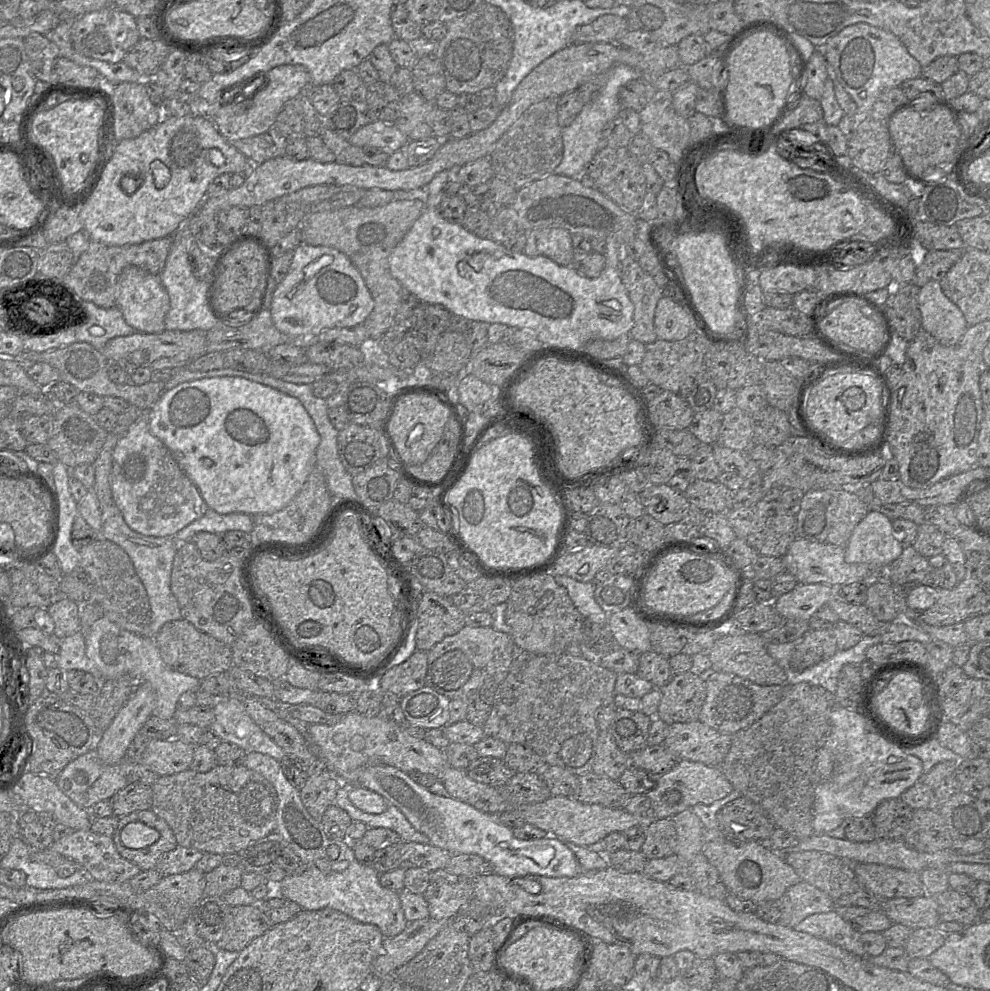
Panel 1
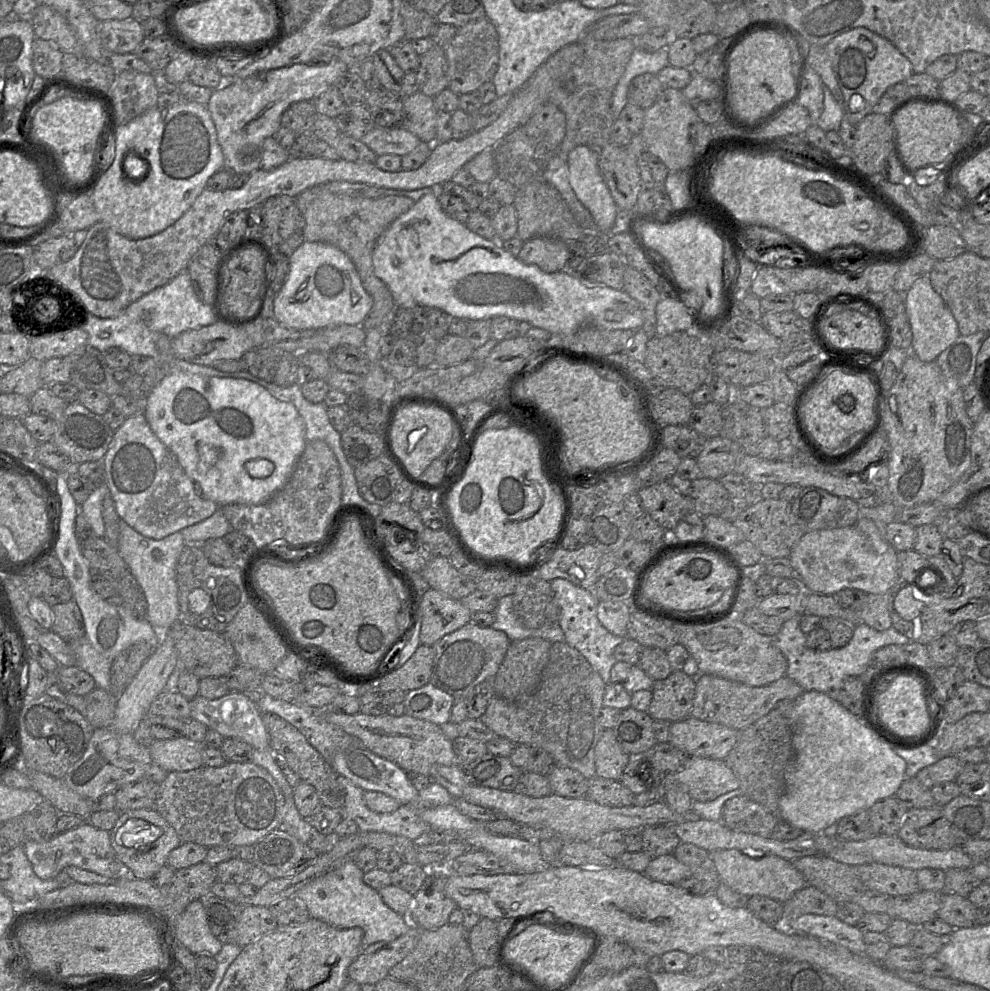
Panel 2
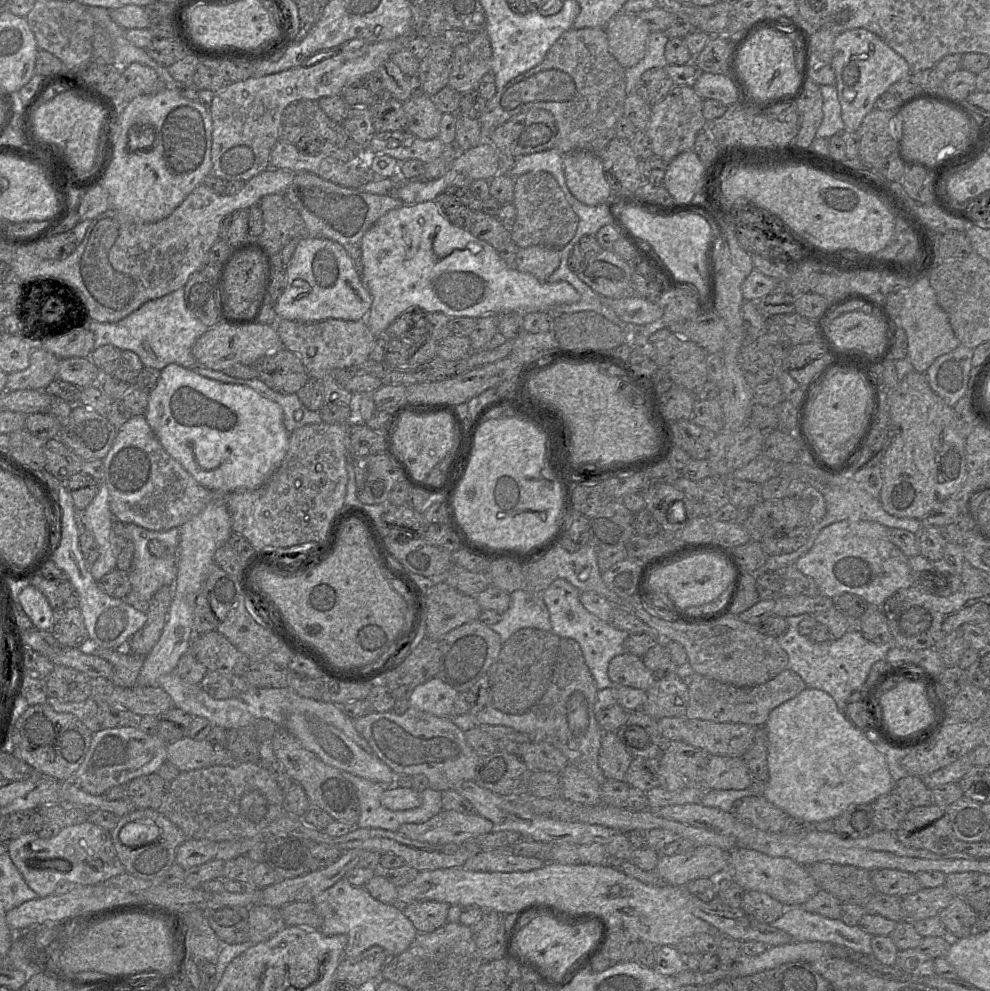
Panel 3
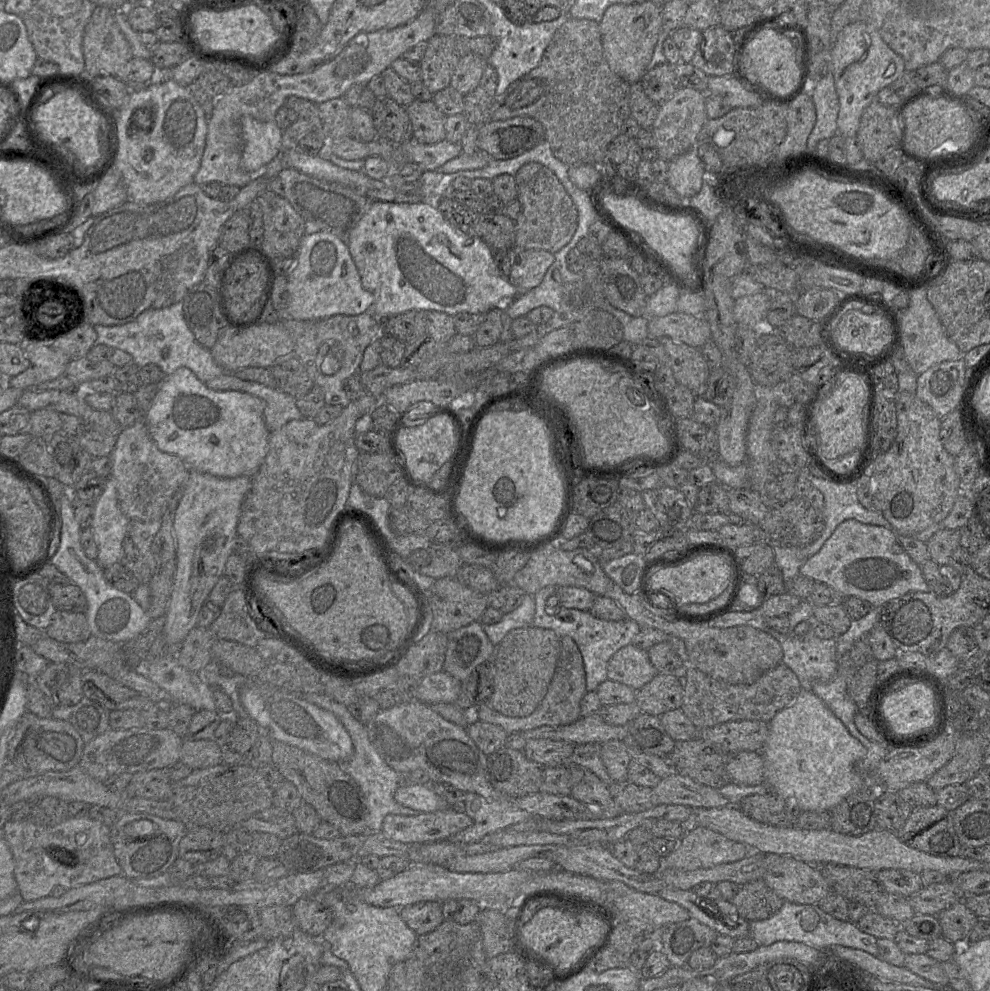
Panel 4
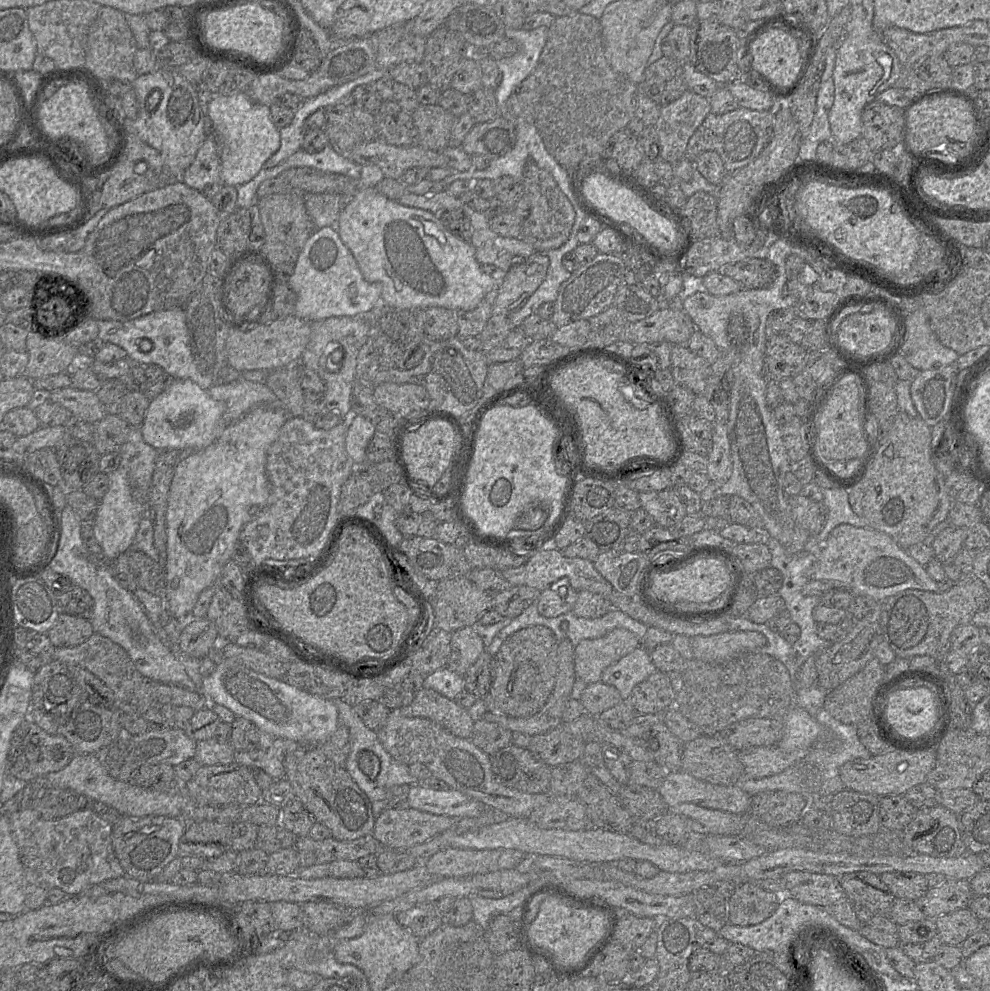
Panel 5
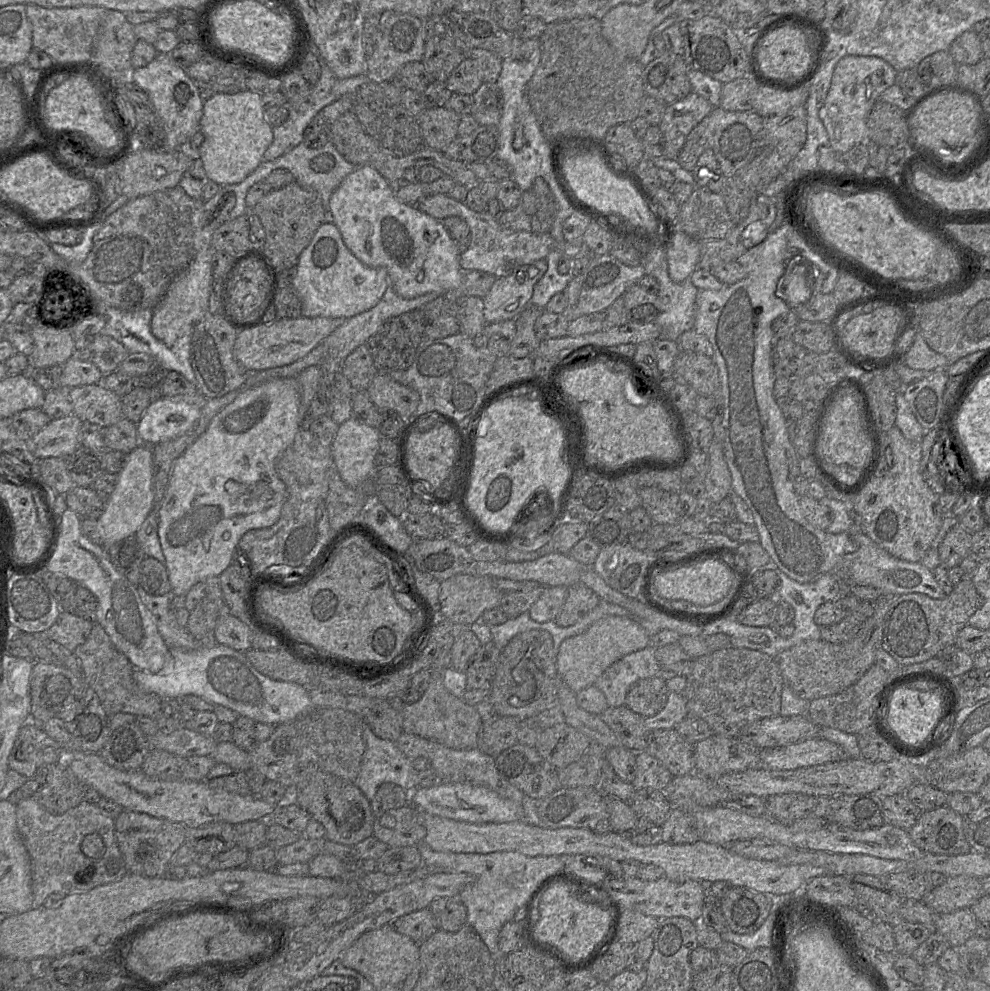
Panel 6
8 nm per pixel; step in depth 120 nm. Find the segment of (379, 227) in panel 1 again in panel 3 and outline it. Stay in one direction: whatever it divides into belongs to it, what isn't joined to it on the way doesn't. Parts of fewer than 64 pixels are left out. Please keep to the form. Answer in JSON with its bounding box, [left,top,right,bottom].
[285,172,403,272]

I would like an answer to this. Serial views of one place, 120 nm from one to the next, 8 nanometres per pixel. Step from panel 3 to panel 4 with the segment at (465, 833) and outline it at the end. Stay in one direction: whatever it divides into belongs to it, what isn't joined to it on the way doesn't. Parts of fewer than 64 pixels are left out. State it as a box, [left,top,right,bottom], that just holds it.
[381,807,473,843]

